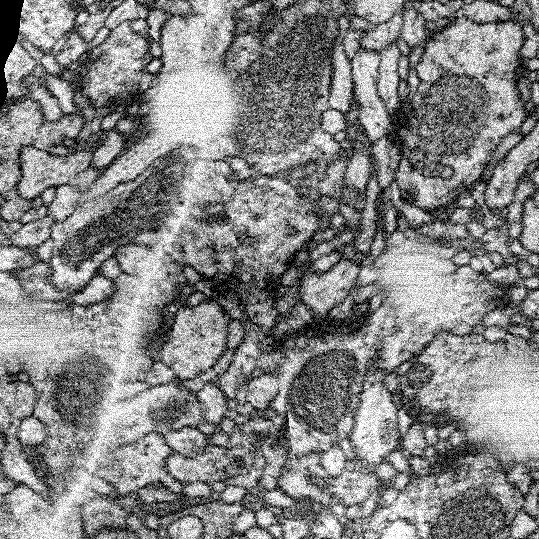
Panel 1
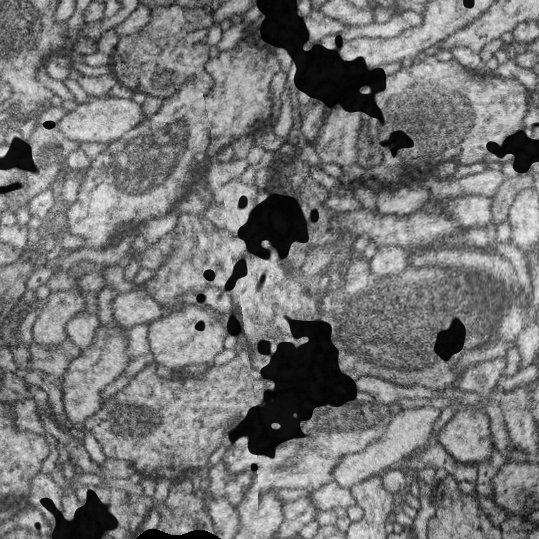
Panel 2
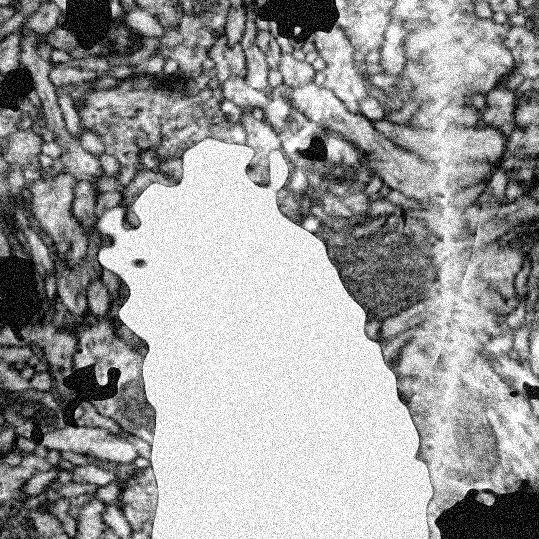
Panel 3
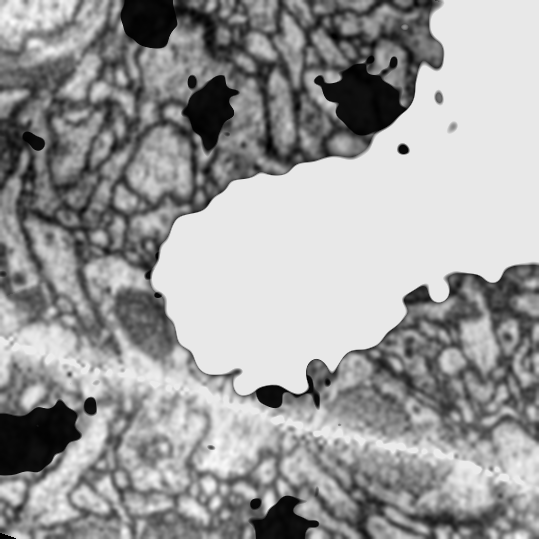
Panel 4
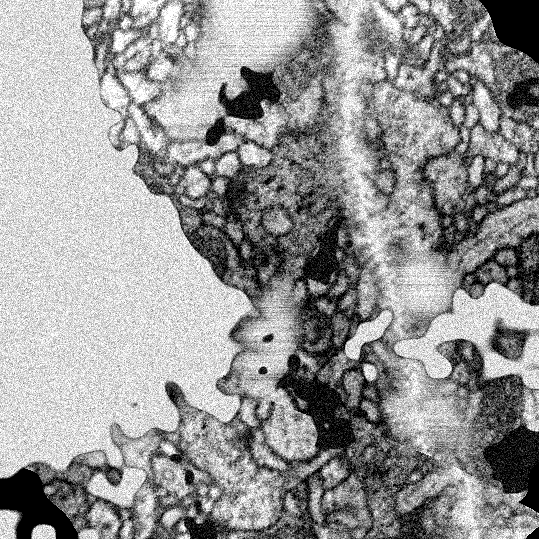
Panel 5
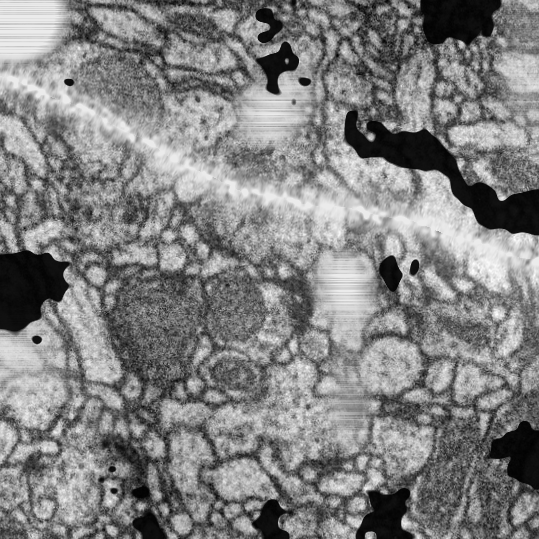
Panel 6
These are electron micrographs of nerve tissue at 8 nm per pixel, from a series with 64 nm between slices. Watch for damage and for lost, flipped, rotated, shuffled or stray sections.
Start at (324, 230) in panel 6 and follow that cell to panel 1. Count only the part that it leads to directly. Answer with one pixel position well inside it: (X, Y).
(335, 286)

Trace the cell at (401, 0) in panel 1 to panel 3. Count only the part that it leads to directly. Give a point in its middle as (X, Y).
(501, 264)

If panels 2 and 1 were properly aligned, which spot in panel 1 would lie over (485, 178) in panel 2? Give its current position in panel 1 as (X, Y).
(396, 51)

